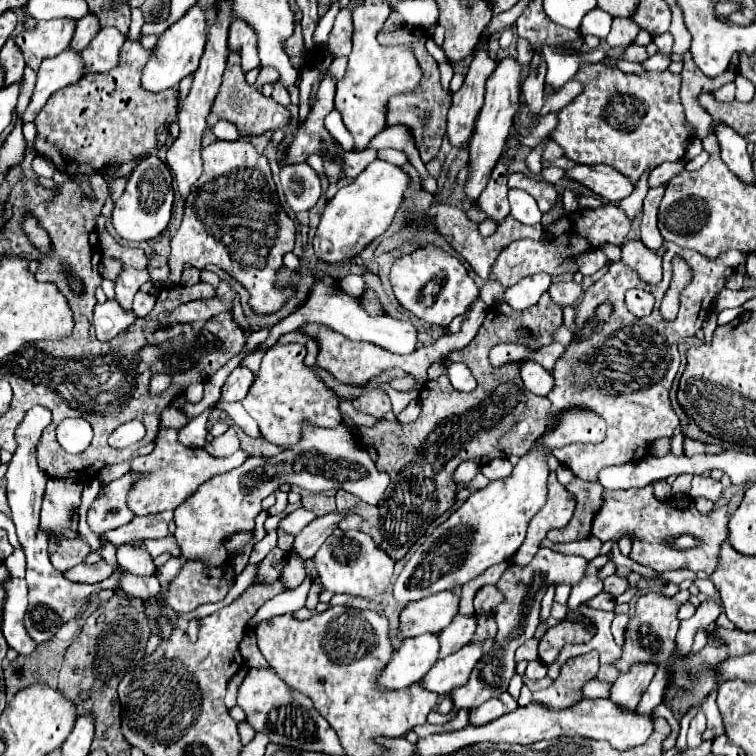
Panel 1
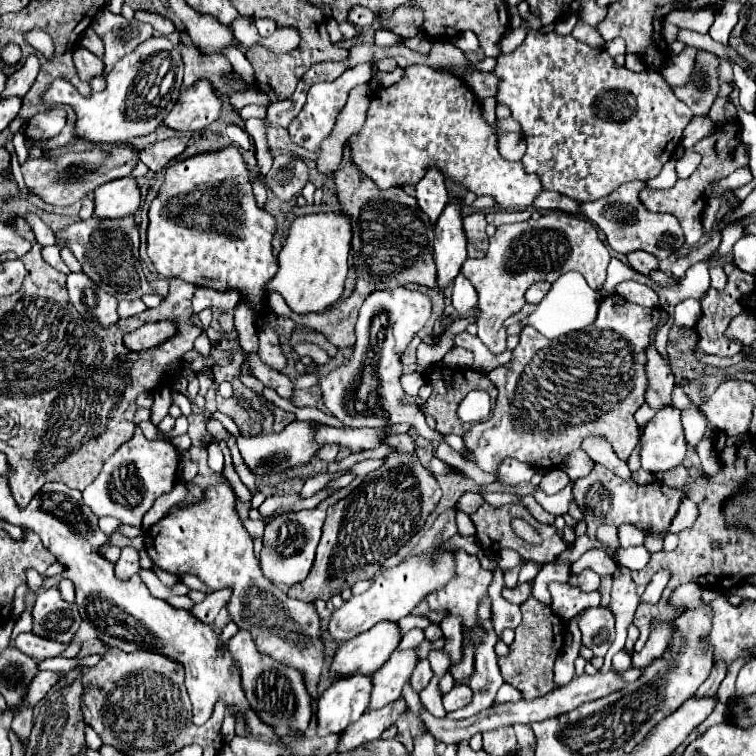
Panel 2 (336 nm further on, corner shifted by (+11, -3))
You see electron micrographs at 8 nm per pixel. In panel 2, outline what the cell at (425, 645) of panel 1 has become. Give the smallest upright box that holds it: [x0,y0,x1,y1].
[317,675,371,737]

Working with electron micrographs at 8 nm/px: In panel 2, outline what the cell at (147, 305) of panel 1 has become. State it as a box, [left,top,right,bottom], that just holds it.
[119,299,145,317]

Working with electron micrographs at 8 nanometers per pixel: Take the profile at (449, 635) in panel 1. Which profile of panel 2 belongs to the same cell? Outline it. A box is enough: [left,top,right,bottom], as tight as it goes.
[369,649,417,709]

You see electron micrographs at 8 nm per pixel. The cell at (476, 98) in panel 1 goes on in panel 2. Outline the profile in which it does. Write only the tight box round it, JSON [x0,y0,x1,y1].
[415,169,449,223]

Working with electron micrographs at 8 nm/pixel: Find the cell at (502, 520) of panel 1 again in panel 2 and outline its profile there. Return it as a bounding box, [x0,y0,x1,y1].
[327,551,453,643]

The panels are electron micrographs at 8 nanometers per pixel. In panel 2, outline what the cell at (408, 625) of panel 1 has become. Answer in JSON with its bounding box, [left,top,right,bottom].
[329,621,401,681]

